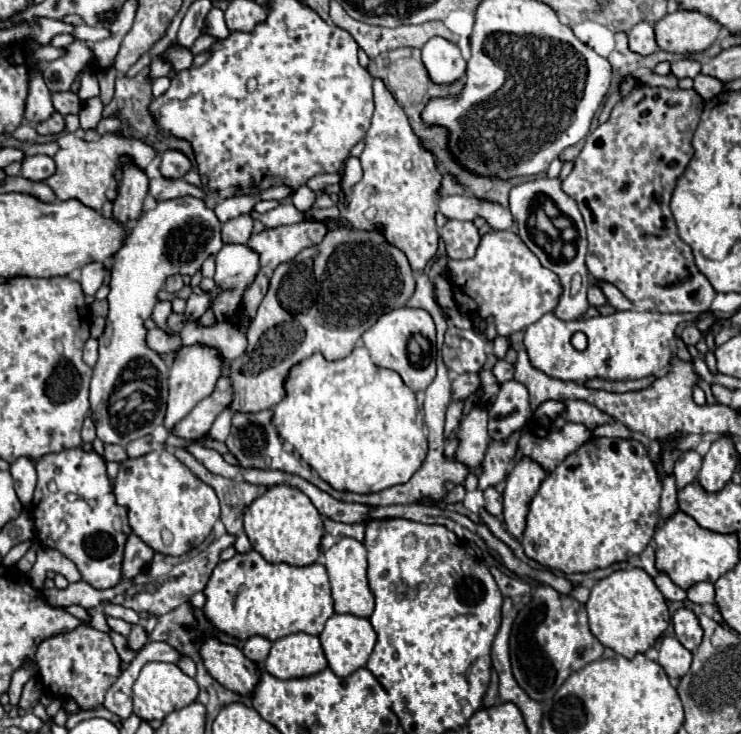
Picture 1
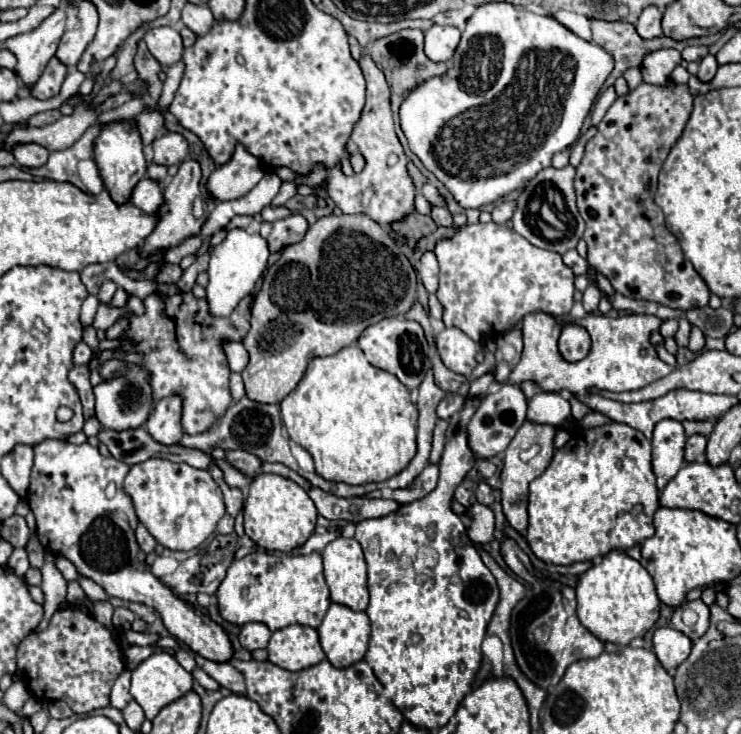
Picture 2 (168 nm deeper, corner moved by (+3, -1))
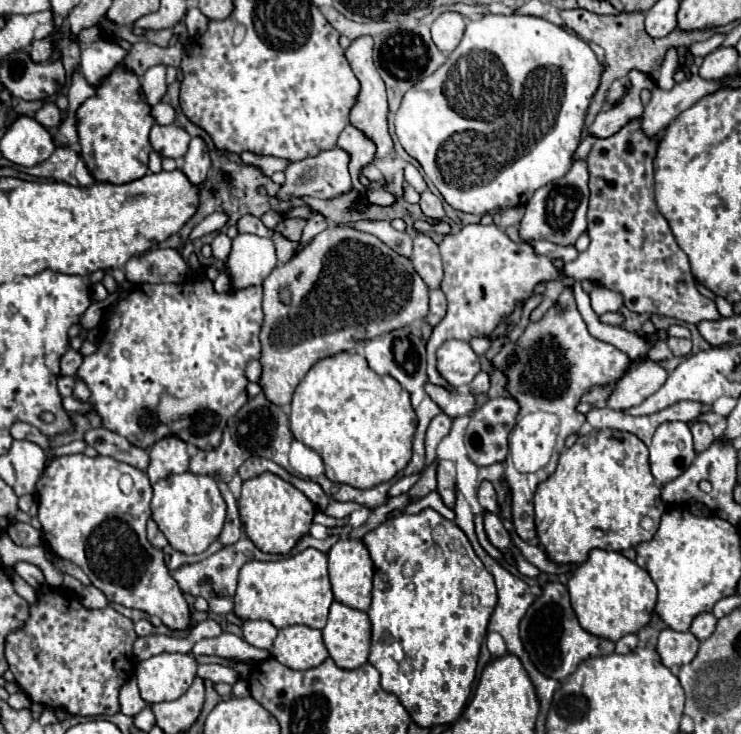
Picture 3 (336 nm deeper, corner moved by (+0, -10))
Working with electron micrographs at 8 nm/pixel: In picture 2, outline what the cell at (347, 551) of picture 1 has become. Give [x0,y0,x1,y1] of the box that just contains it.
[321,538,369,610]

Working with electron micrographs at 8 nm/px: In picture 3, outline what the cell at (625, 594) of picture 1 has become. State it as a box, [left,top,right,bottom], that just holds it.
[568,549,656,643]

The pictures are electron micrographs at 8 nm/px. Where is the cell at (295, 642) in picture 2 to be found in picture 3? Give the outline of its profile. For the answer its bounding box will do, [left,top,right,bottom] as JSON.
[270,625,328,671]

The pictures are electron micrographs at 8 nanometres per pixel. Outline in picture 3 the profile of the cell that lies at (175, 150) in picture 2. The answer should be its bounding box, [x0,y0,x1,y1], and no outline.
[150,125,190,159]

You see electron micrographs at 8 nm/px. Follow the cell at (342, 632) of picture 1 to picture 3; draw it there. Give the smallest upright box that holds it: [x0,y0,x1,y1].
[322,603,370,669]

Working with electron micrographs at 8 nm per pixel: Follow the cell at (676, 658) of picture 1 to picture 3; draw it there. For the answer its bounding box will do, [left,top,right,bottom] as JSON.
[656,629,698,669]

